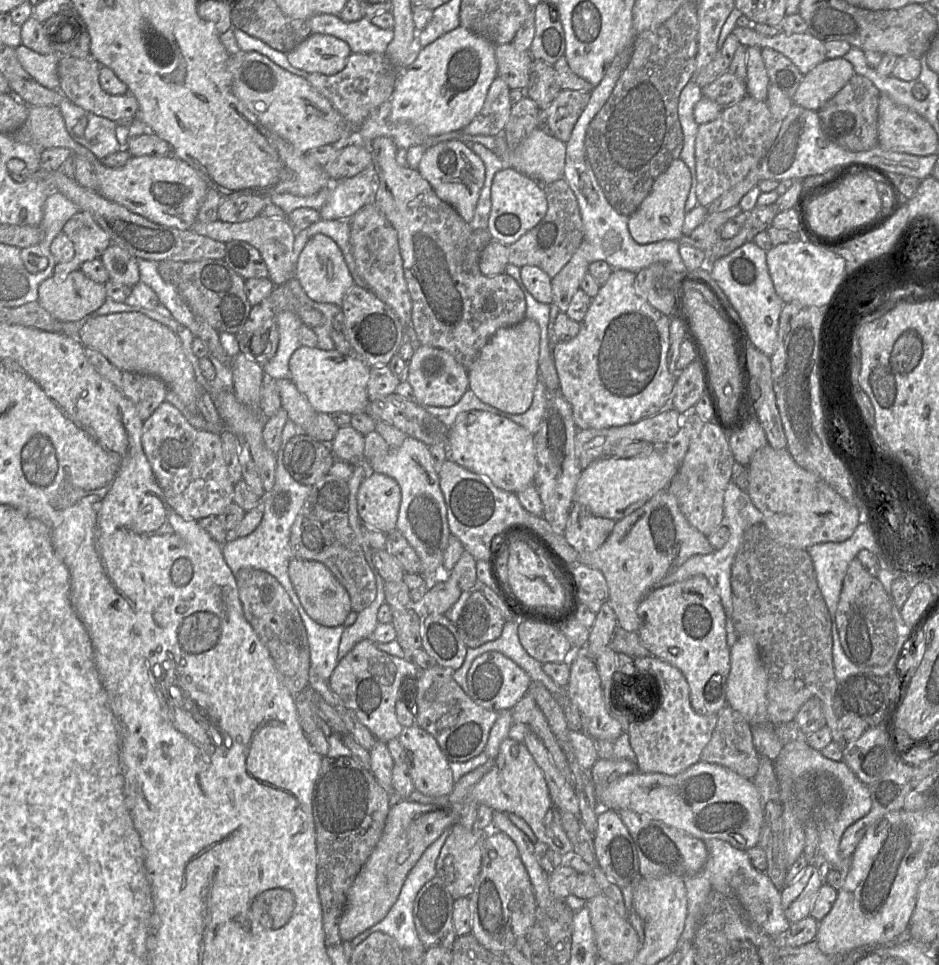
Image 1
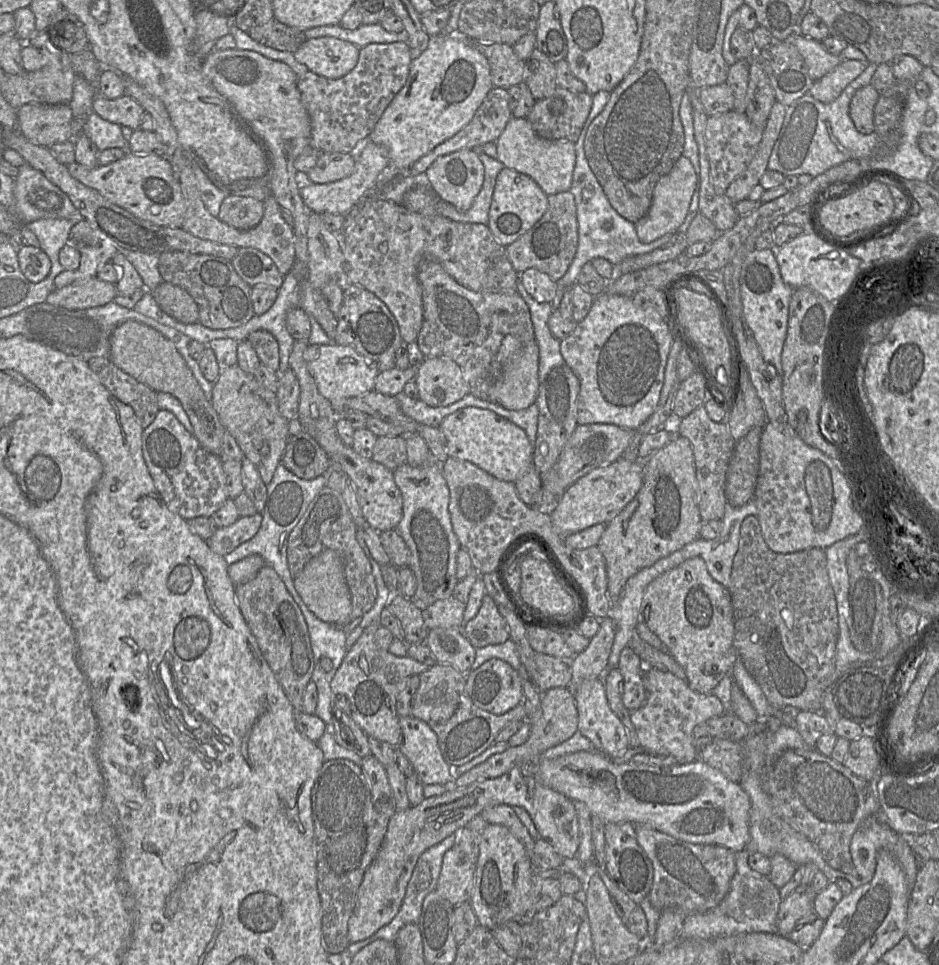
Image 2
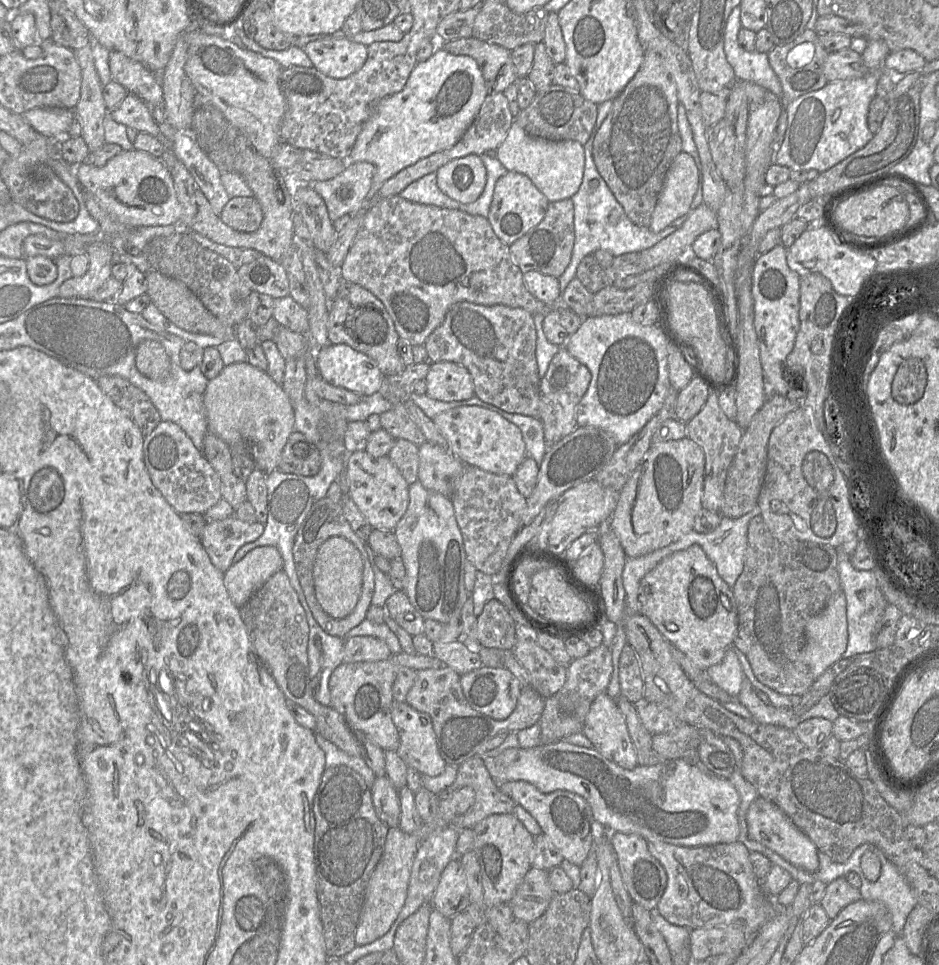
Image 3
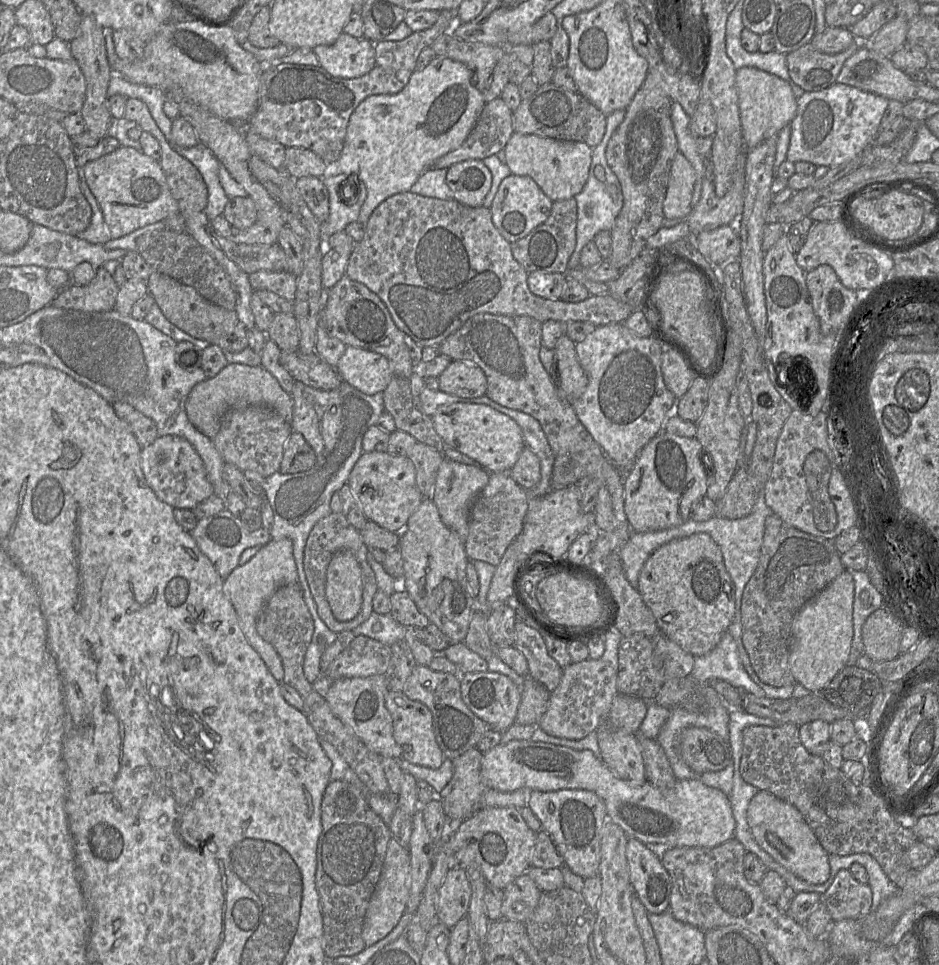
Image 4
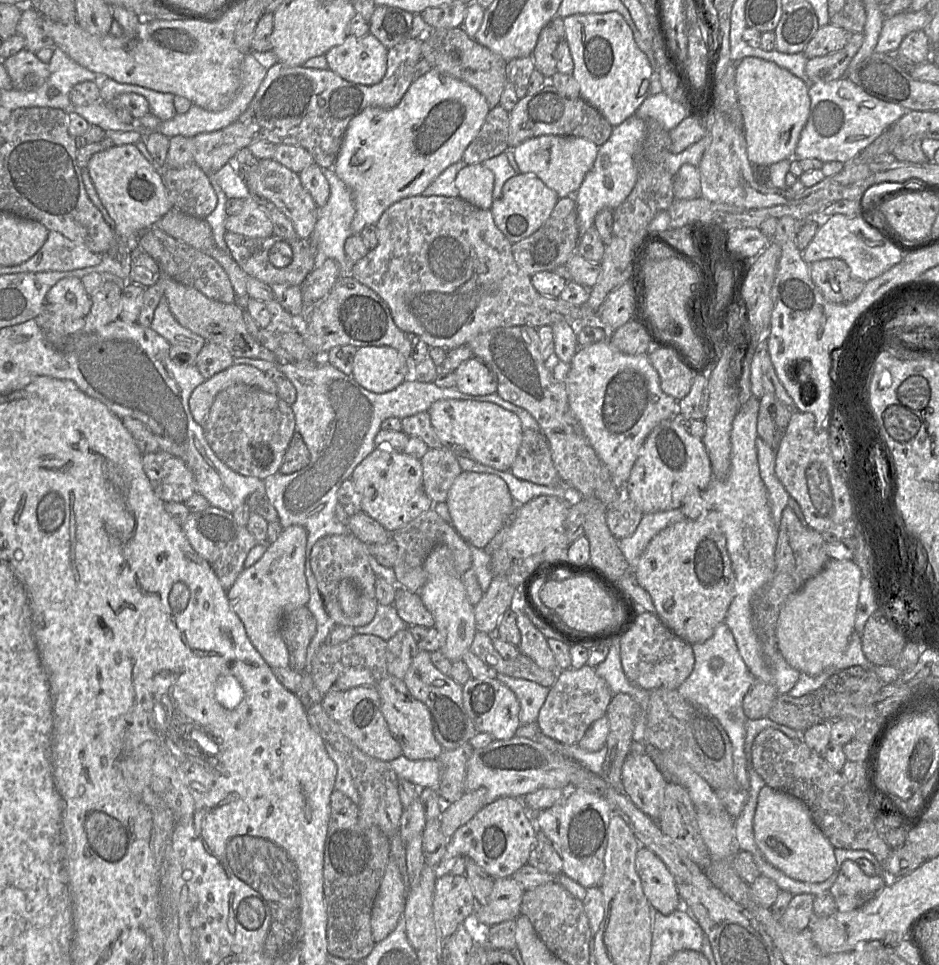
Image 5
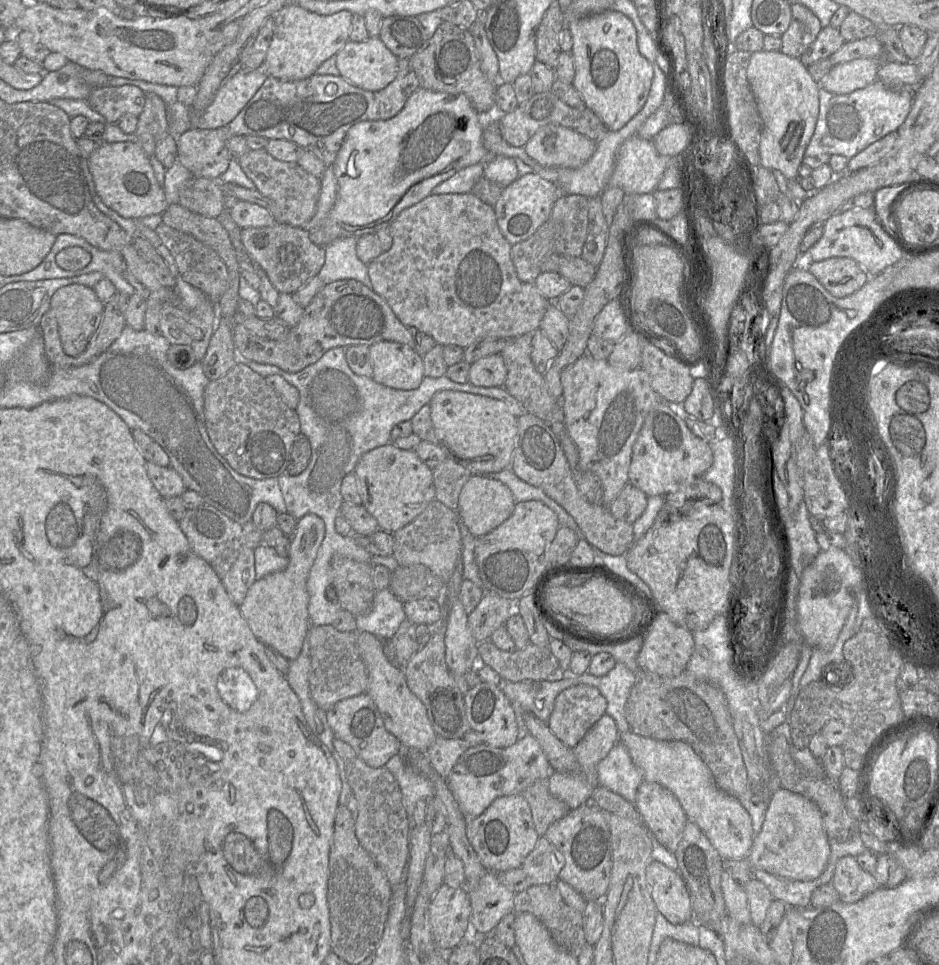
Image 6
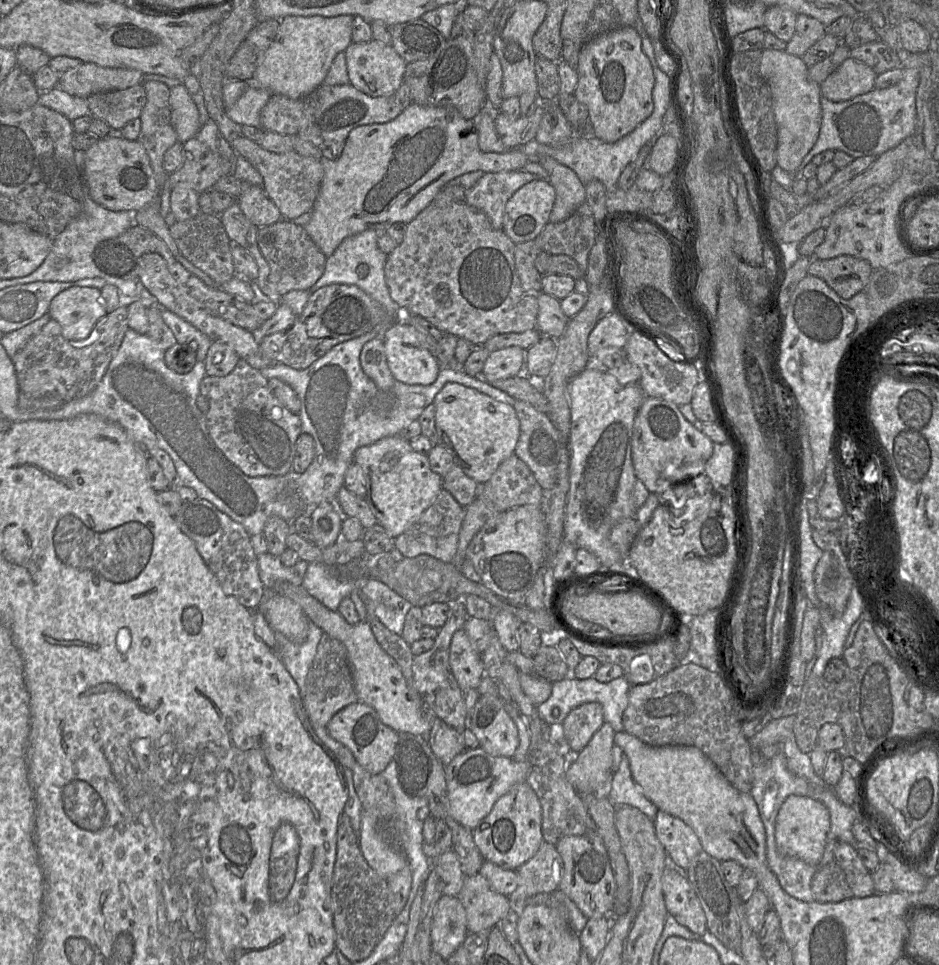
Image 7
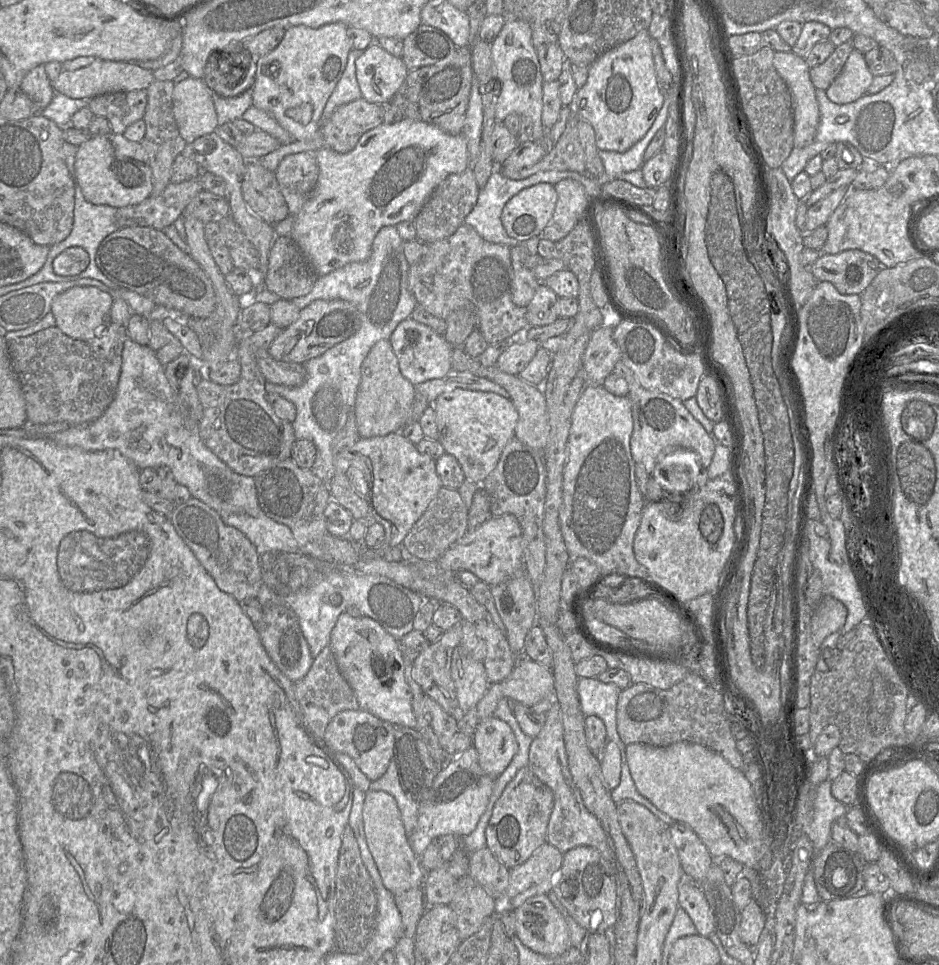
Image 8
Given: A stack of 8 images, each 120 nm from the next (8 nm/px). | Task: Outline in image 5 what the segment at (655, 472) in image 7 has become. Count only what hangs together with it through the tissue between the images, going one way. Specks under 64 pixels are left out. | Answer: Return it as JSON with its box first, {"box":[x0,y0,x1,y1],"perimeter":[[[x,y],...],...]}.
{"box":[623,419,711,514],"perimeter":[[[666,419],[645,439],[629,478],[623,486],[623,493],[643,514],[655,513],[680,508],[688,494],[703,492],[711,480],[711,463],[701,438],[692,436],[672,419]]]}

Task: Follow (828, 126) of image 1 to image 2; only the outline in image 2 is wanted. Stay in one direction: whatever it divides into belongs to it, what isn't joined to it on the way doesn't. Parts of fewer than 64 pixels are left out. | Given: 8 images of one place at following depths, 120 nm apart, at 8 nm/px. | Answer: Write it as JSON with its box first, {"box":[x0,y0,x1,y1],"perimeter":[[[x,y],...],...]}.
{"box":[849,84,879,134],"perimeter":[[[870,84],[858,89],[851,99],[849,115],[862,134],[874,131],[874,107],[878,99],[879,92]]]}

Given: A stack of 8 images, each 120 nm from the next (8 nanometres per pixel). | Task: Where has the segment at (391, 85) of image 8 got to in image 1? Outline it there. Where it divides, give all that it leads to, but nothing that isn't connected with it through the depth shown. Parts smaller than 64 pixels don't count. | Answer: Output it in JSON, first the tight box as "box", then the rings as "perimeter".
{"box":[287,33,351,75],"perimeter":[[[311,33],[287,53],[289,63],[307,73],[333,75],[344,69],[351,49],[347,42],[328,34]]]}

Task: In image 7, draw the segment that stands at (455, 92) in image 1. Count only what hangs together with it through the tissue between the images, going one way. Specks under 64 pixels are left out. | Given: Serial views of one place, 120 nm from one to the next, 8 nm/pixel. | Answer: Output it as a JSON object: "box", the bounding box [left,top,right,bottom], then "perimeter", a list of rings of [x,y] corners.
{"box":[305,103,528,257],"perimeter":[[[411,103],[397,117],[386,123],[361,125],[352,129],[340,157],[329,160],[321,157],[324,177],[311,210],[305,231],[317,247],[328,257],[348,236],[366,230],[385,232],[395,223],[411,222],[451,180],[474,171],[497,173],[519,171],[528,157],[517,149],[504,153],[483,152],[478,146],[474,122],[465,119],[453,107],[422,106]]]}

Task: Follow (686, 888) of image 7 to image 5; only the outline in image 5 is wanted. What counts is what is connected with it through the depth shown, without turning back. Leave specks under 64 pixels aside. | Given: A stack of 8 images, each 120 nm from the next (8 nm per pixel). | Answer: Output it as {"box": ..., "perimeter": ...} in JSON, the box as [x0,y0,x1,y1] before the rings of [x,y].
{"box":[635,846,682,915],"perimeter":[[[641,846],[635,865],[643,892],[652,908],[669,915],[682,906],[673,875],[654,852]]]}

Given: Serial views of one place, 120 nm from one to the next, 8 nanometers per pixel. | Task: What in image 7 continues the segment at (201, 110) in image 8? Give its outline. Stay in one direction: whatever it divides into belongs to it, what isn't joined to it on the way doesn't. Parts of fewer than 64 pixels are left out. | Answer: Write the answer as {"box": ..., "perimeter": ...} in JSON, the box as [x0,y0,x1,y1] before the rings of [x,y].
{"box":[169,84,202,144],"perimeter":[[[183,84],[170,89],[169,104],[171,124],[178,142],[183,144],[196,136],[202,125],[201,116],[192,95]]]}

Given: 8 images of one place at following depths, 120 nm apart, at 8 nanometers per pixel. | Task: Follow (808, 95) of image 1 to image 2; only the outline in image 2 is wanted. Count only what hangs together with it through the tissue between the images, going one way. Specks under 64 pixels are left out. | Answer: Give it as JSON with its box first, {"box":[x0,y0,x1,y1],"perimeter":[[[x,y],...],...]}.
{"box":[808,59,868,103],"perimeter":[[[843,59],[835,68],[815,81],[808,93],[822,103],[836,100],[842,91],[855,80],[868,63]]]}

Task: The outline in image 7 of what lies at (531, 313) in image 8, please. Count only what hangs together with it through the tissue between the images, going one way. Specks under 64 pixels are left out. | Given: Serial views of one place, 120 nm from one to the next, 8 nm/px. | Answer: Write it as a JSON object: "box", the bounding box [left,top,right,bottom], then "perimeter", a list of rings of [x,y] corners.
{"box":[536,292,569,339],"perimeter":[[[544,292],[537,293],[538,315],[536,329],[542,336],[558,339],[564,332],[569,318],[560,307],[560,300]]]}

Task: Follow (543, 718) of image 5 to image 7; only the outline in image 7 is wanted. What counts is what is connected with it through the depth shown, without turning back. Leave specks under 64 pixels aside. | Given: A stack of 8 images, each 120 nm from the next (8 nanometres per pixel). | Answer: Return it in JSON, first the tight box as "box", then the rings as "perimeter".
{"box":[558,702,604,756],"perimeter":[[[597,702],[583,703],[574,708],[558,728],[569,756],[583,750],[604,722],[602,705]]]}

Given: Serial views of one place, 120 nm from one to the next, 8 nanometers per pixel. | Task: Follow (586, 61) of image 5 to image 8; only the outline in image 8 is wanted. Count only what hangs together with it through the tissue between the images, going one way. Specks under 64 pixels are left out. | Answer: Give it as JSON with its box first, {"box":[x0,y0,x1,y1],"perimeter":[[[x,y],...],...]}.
{"box":[574,30,665,151],"perimeter":[[[642,30],[632,39],[603,53],[588,66],[587,81],[575,94],[574,112],[592,125],[599,150],[627,151],[644,137],[662,108],[665,96],[657,82],[650,39],[648,31]]]}

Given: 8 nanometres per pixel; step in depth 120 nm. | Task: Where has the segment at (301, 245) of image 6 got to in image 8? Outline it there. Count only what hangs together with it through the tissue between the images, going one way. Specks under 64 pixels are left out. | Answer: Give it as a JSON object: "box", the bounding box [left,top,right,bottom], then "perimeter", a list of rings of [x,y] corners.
{"box":[264,236,318,300],"perimeter":[[[276,236],[268,255],[264,287],[287,300],[308,294],[318,276],[290,236]]]}

